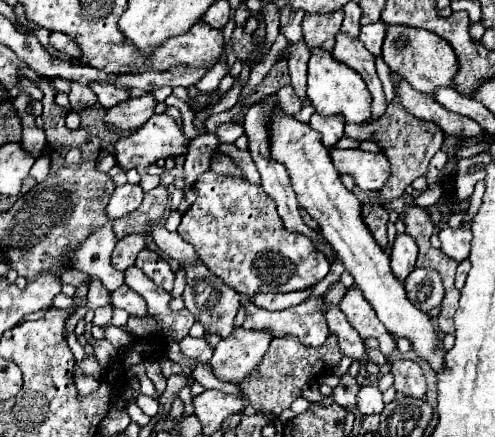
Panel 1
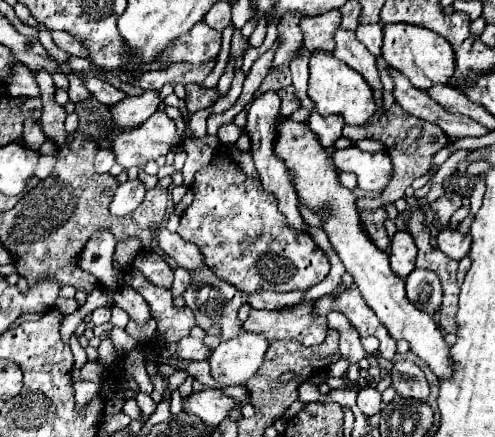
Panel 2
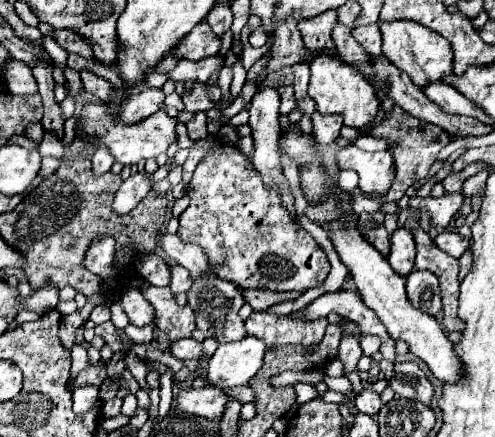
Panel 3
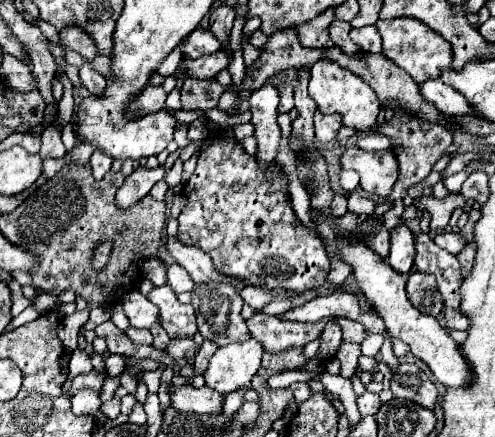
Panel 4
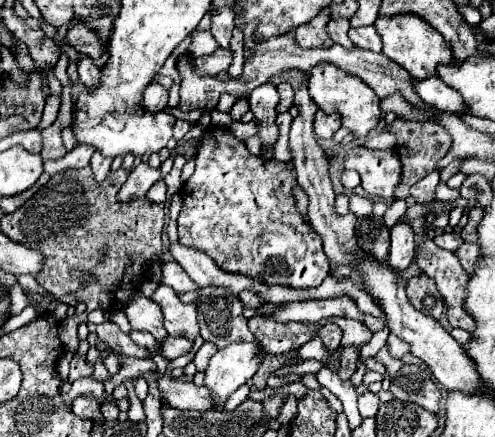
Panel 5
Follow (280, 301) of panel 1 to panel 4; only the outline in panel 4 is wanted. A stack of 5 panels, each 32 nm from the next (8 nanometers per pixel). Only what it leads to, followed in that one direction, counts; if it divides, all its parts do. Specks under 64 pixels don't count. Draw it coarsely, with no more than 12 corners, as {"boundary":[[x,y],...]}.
{"boundary":[[244,288],[242,298],[260,312],[272,302],[270,290]]}

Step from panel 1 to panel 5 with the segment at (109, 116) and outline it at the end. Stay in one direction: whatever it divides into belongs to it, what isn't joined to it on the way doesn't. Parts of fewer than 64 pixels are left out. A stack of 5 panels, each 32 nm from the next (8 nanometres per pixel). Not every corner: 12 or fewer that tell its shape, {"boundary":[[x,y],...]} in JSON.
{"boundary":[[150,84],[142,94],[146,112],[166,108],[168,90],[162,84]]}

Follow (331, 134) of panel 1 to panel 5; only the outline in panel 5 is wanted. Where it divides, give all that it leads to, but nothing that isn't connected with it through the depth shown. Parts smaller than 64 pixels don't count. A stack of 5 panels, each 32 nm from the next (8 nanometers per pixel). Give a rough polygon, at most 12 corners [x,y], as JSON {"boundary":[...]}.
{"boundary":[[316,112],[314,132],[330,140],[340,128],[338,114]]}

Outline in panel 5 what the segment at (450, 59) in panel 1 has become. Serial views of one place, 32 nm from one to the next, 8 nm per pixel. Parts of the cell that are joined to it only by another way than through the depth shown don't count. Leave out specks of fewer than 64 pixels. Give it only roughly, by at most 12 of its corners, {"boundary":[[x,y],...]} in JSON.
{"boundary":[[412,14],[378,18],[382,54],[414,80],[452,62],[440,32]]}

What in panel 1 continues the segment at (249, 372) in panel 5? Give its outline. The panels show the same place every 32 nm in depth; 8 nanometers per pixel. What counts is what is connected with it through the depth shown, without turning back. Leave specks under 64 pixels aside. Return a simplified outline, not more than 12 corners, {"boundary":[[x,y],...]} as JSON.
{"boundary":[[236,328],[210,360],[222,382],[256,368],[272,342],[268,330]]}

